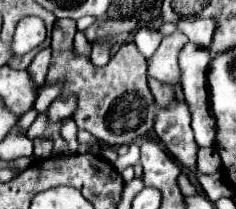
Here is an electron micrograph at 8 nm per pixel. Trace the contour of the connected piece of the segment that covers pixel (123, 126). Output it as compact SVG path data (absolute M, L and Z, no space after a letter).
M74 20L54 22L50 44L52 58L46 74L46 84L56 84L58 80L64 80L60 96L68 98L70 94L74 94L78 98L78 110L72 114L78 128L90 132L110 148L132 144L136 138L152 130L154 116L158 112L158 106L154 104L154 98L146 82L144 56L136 50L132 42L126 42L110 58L108 64L98 68L86 56L74 52L74 30Z

